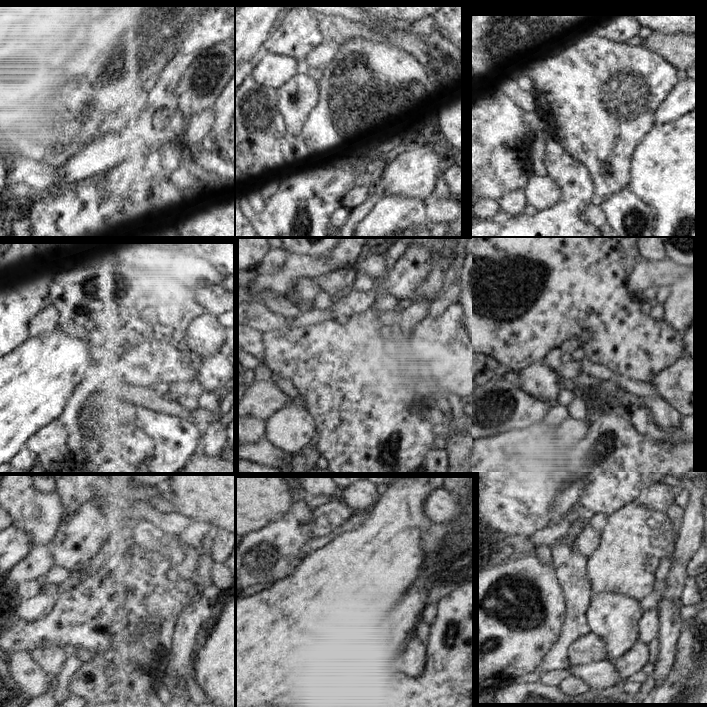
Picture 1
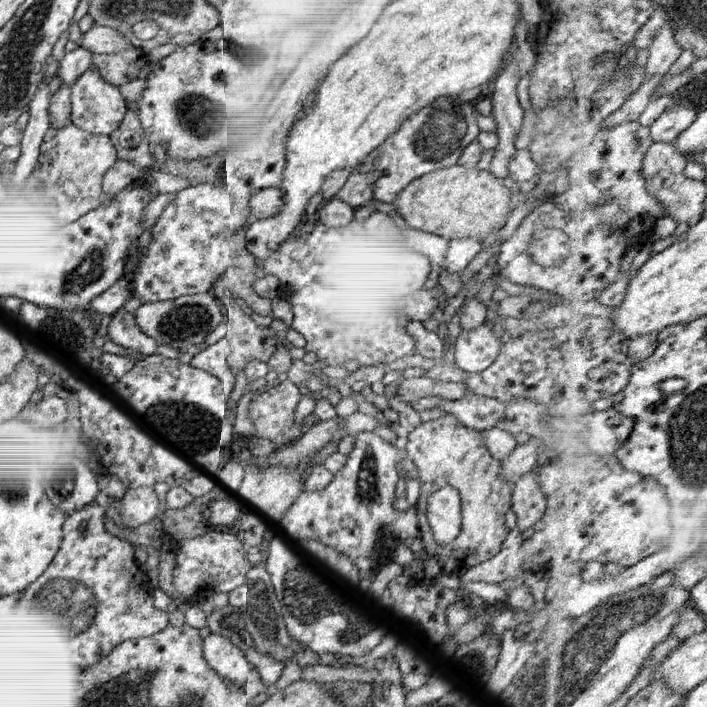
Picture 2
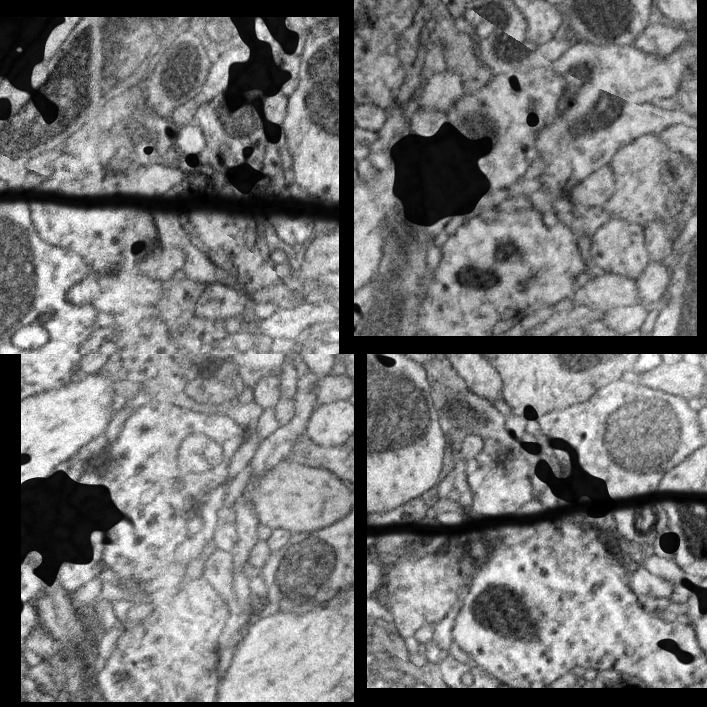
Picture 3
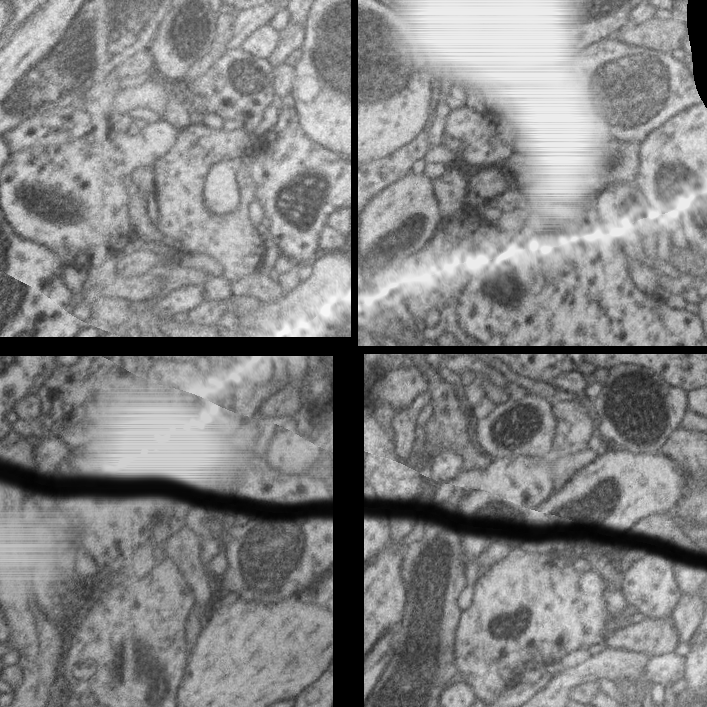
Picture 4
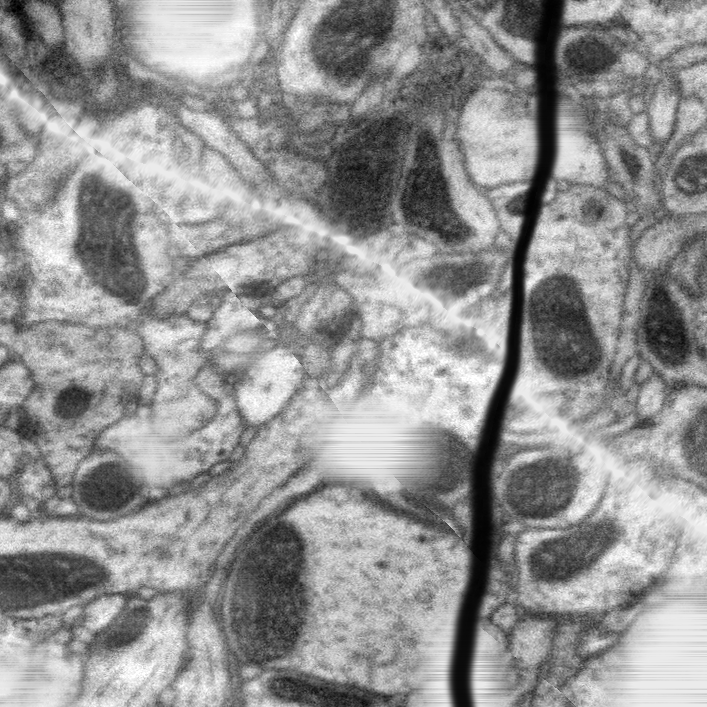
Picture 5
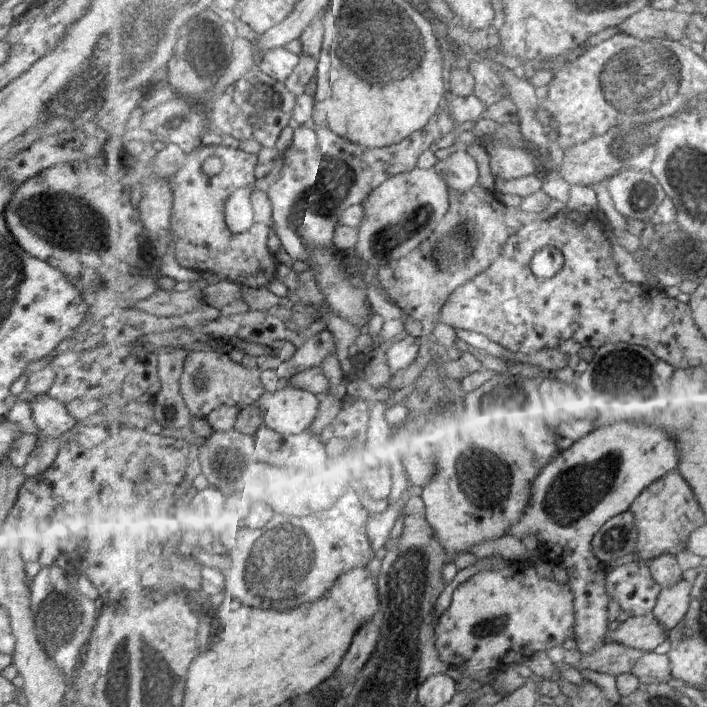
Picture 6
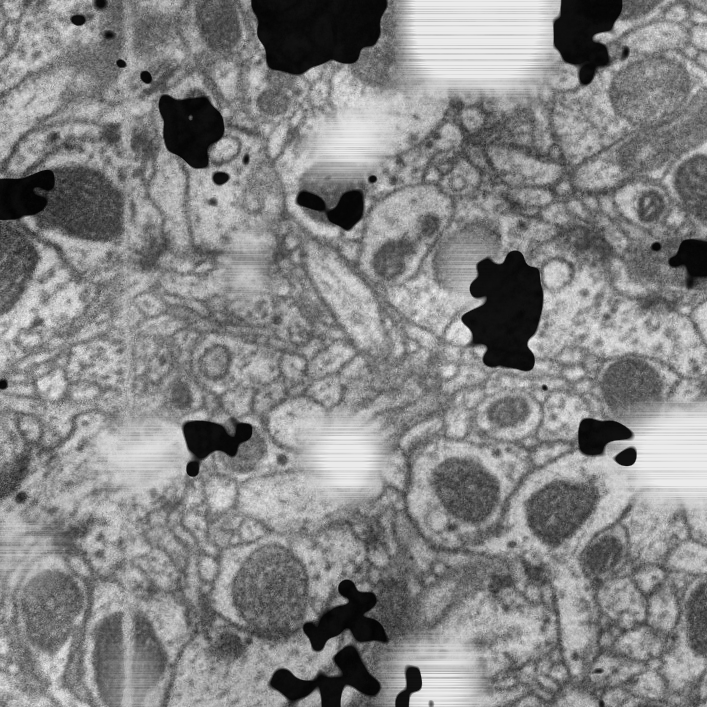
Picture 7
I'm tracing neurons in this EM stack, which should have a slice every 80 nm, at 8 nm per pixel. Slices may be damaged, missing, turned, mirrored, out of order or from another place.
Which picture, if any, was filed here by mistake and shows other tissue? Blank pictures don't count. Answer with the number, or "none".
5

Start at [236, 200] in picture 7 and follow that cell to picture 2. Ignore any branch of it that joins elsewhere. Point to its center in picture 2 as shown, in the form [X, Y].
[443, 453]

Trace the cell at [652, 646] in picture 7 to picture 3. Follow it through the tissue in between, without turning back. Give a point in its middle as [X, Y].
[609, 291]

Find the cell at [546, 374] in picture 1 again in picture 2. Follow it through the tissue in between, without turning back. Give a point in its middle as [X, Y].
[121, 328]

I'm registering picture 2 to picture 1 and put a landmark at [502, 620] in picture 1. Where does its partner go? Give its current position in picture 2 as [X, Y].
[209, 100]

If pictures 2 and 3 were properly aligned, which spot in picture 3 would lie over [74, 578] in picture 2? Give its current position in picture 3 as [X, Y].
[632, 470]

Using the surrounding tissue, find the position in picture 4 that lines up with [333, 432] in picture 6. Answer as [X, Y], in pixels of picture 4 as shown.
[369, 472]

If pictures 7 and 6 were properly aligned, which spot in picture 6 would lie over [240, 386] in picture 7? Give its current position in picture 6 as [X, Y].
[227, 402]

